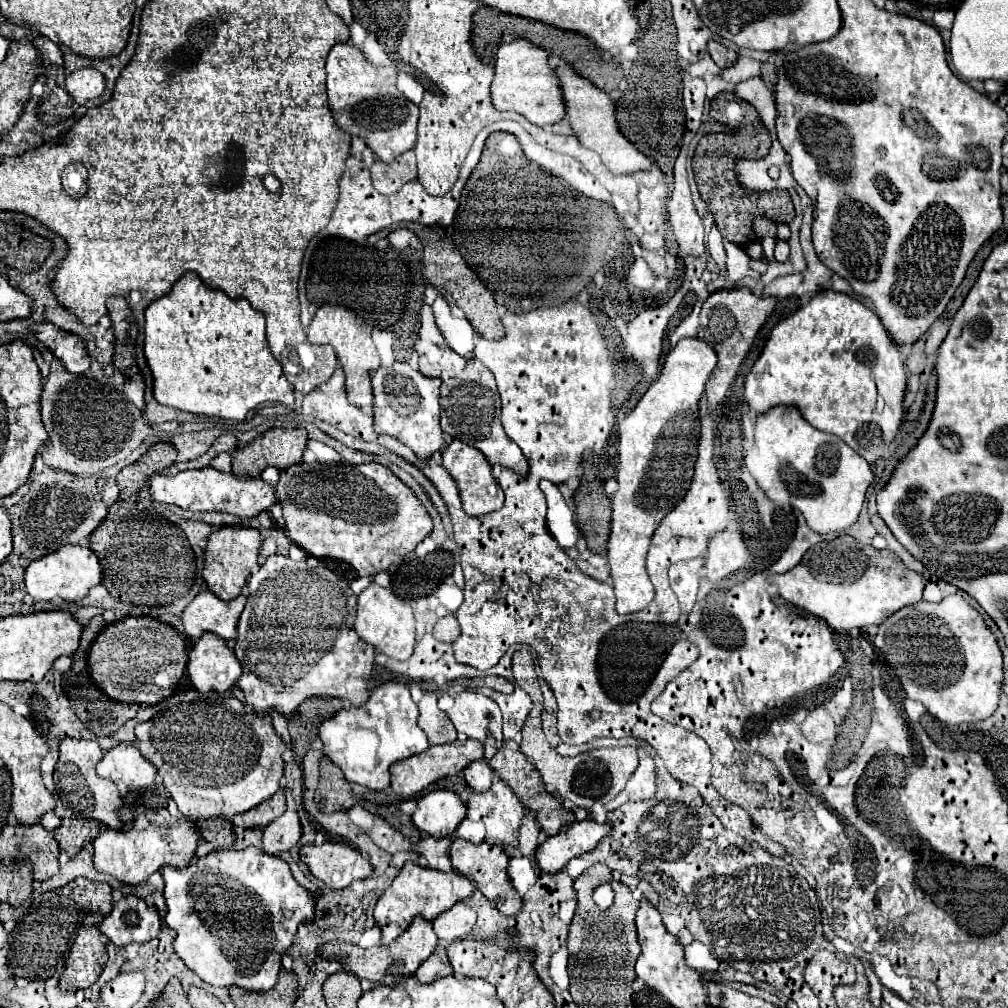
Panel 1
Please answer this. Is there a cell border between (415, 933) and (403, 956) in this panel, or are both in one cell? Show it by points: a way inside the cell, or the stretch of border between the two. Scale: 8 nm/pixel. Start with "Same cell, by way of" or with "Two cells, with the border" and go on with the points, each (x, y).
Same cell, by way of (411, 944)

